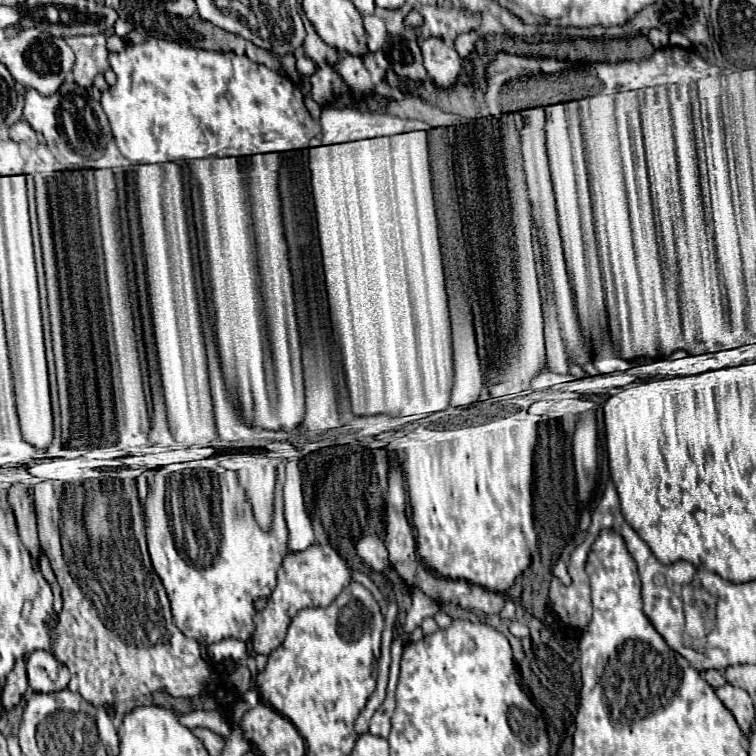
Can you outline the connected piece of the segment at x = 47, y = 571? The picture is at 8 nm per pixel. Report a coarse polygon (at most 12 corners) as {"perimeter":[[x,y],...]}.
{"perimeter":[[45,557],[39,567],[45,581],[53,589],[55,613],[61,613],[61,591]]}

